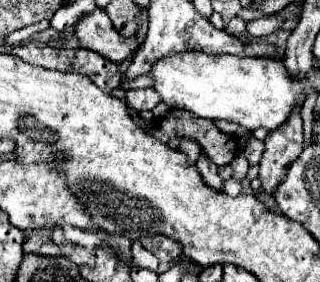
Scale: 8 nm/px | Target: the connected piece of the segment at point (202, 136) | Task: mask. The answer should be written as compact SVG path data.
M171 109L159 127L153 129L153 137L161 143L169 143L175 137L193 139L215 165L229 165L237 155L235 137L229 141L229 135L219 131L213 121L193 117L193 113L185 113L185 109Z

